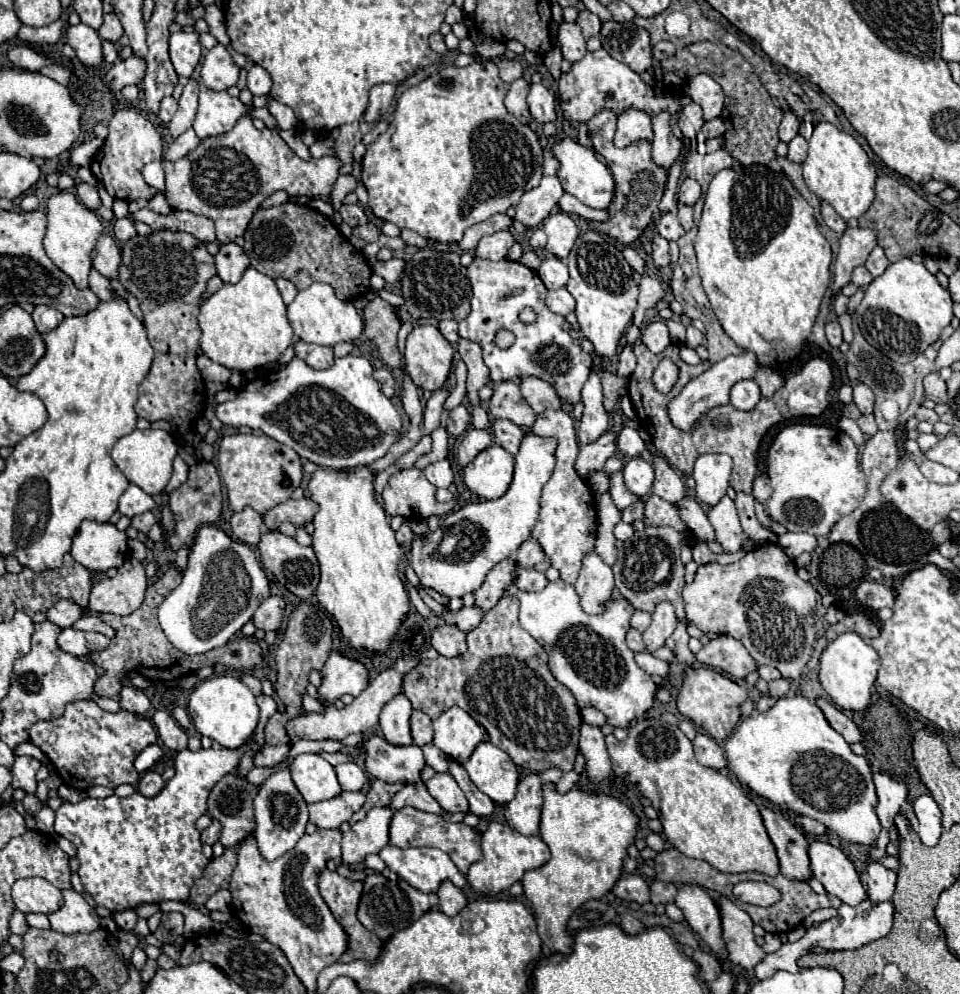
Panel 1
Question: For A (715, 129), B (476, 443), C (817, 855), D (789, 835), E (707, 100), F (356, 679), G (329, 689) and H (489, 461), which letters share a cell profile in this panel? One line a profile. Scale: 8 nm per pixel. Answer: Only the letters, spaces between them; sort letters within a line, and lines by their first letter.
A
B
C
D
E
F G
H

